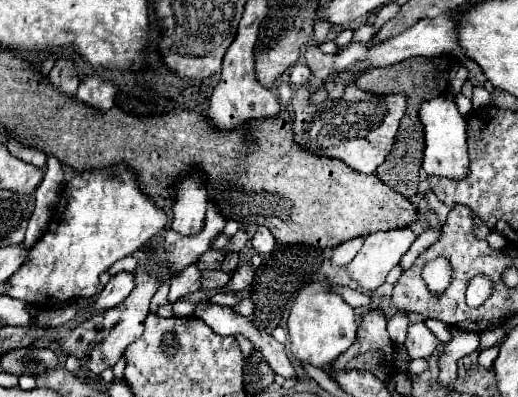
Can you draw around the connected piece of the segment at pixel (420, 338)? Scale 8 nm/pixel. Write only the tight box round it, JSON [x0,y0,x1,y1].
[404,322,438,358]

